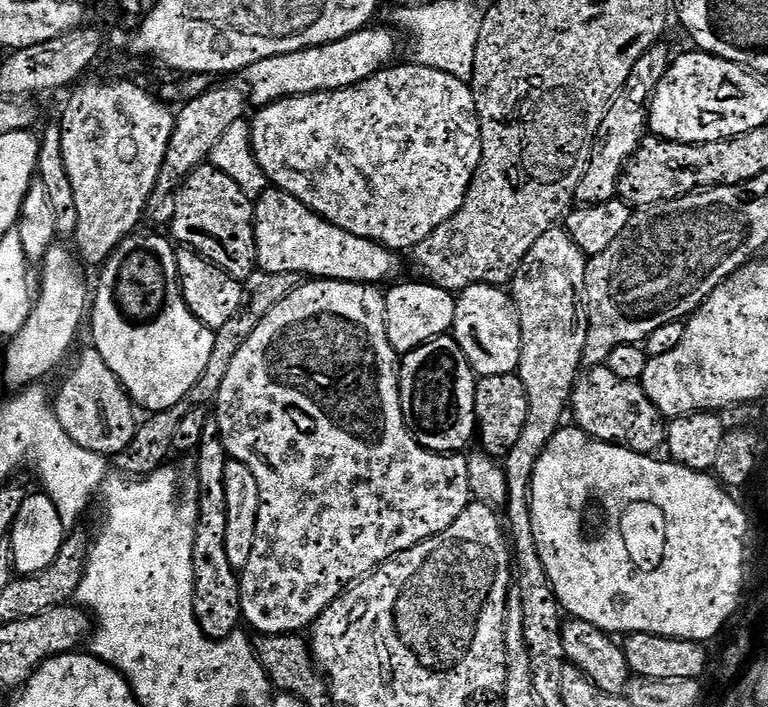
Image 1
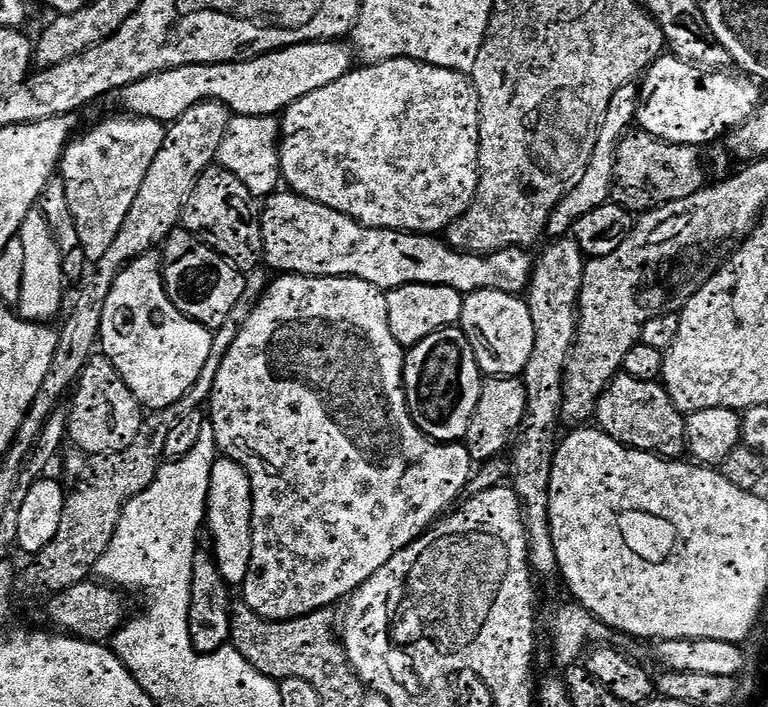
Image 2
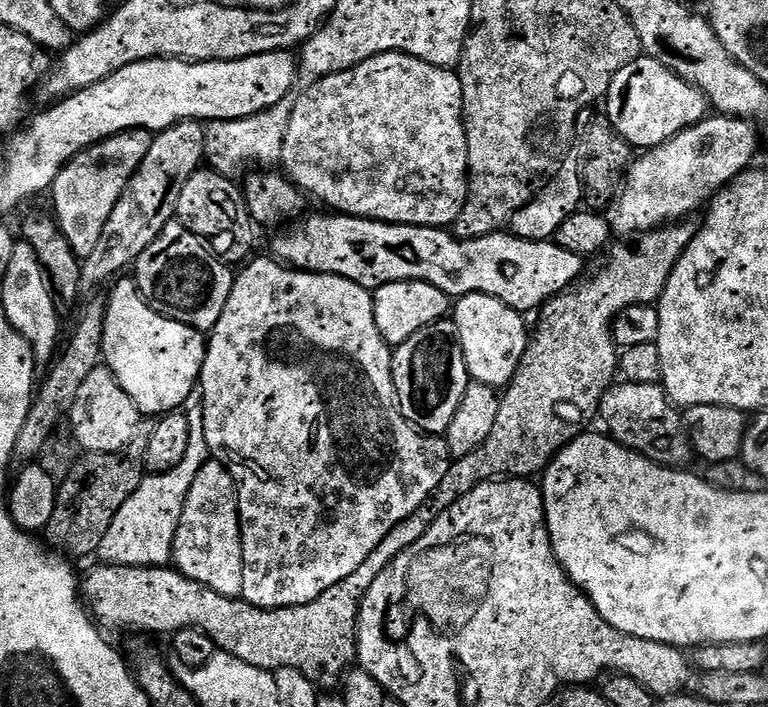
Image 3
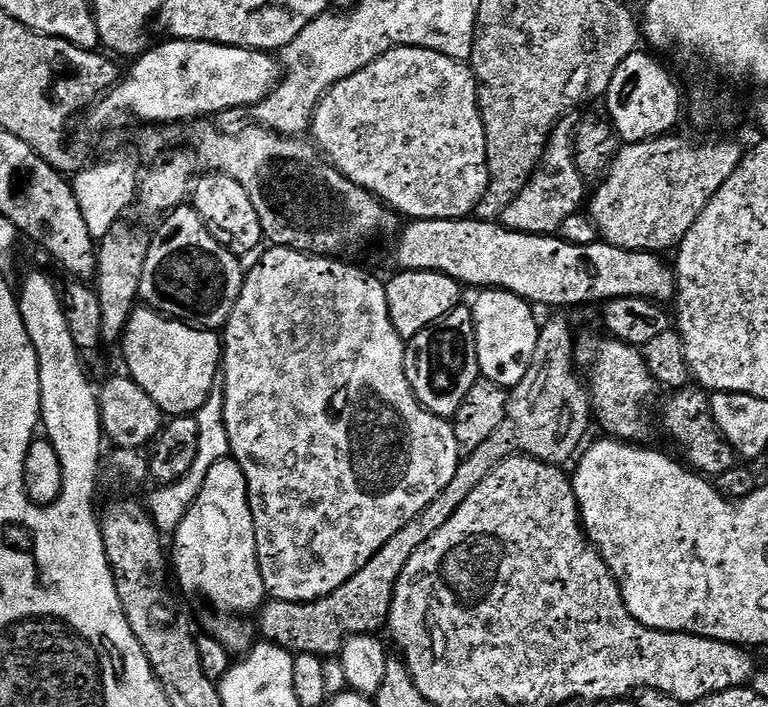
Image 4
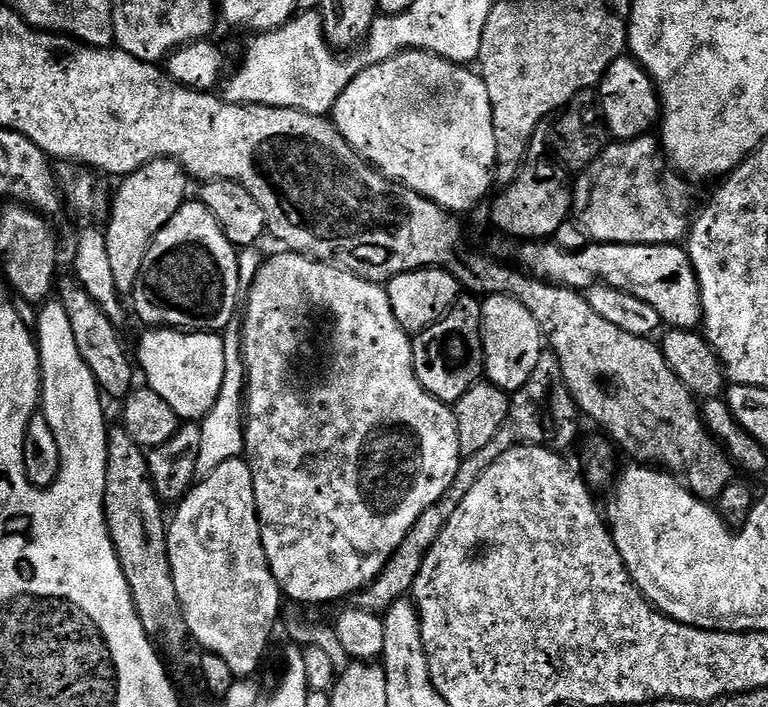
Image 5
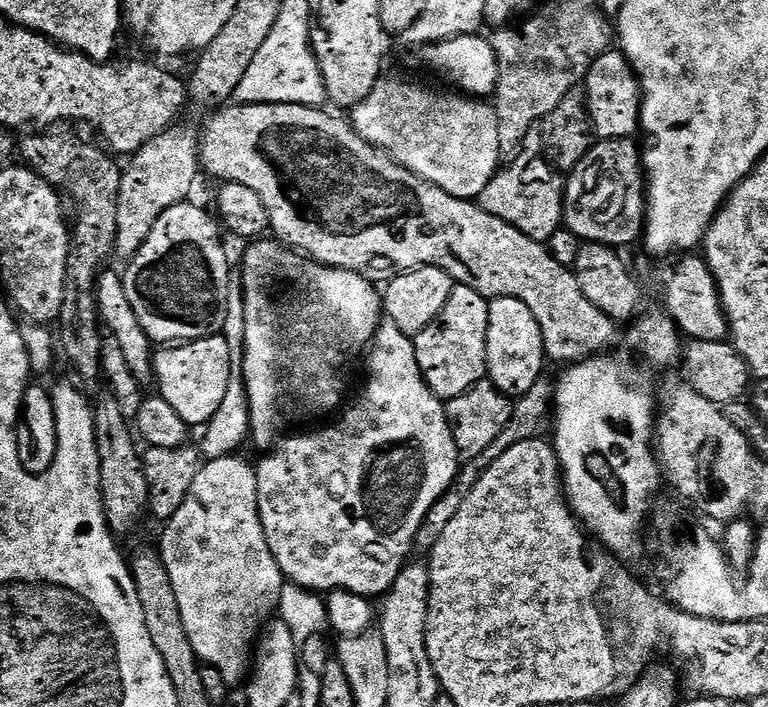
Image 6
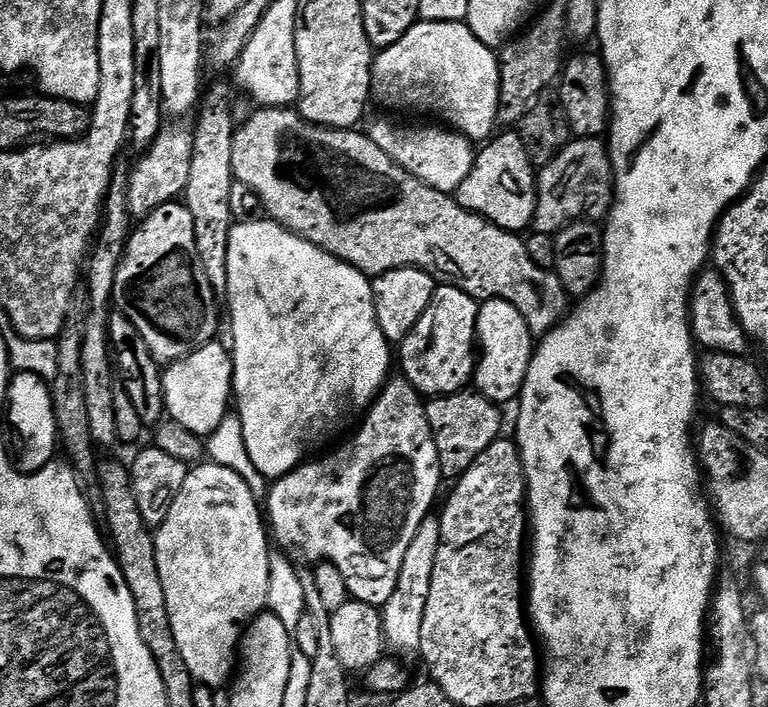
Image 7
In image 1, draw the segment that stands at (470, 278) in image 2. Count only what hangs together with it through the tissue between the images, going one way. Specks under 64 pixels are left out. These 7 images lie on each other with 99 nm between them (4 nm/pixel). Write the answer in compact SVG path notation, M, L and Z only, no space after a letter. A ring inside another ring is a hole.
M269 186L264 189L259 200L254 204L254 219L256 222L256 264L265 272L292 272L304 278L319 278L322 280L345 280L351 284L383 285L383 280L391 281L400 260L395 251L382 246L373 240L358 238L358 234L350 234L329 220L307 208L298 198L294 198L281 188Z

